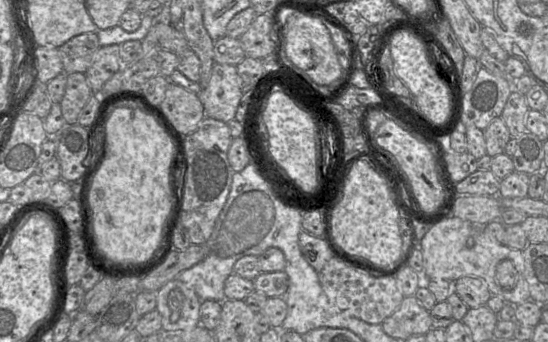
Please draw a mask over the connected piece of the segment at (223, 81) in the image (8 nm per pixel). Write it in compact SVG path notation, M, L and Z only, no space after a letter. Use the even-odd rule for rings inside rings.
M215 63L199 94L205 116L225 123L235 119L242 98L241 80L235 65Z

